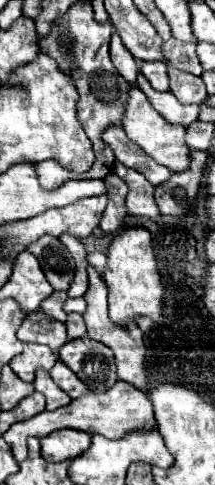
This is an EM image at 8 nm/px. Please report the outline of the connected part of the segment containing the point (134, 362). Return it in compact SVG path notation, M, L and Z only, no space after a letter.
M88 265L88 291L84 295L88 307L84 313L84 321L88 327L88 337L102 341L104 345L108 345L114 351L114 359L116 359L116 367L118 367L118 377L124 379L126 383L134 385L136 389L142 389L148 393L148 385L146 385L146 371L144 371L144 353L146 353L146 345L144 345L144 335L140 331L140 327L136 325L136 321L126 321L126 325L116 325L110 317L108 317L108 303L106 303L106 285L102 281L102 275L94 269L94 265Z

